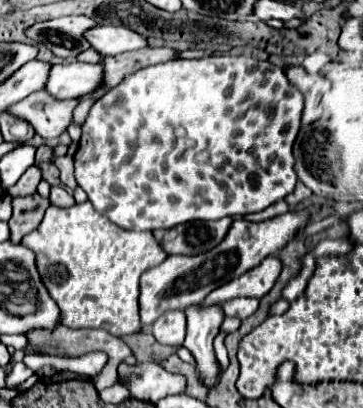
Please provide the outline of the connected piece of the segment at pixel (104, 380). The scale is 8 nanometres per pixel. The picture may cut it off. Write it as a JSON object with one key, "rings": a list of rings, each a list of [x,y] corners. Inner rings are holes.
{"rings":[[[59,325],[59,329],[31,329],[31,333],[25,333],[29,345],[27,349],[19,351],[19,359],[25,355],[57,355],[57,357],[81,357],[91,351],[103,351],[107,353],[107,363],[103,367],[103,375],[97,375],[97,389],[103,391],[107,387],[113,387],[117,383],[117,365],[123,363],[133,351],[125,345],[123,339],[113,337],[111,333],[103,329],[67,329],[65,325]]]}

